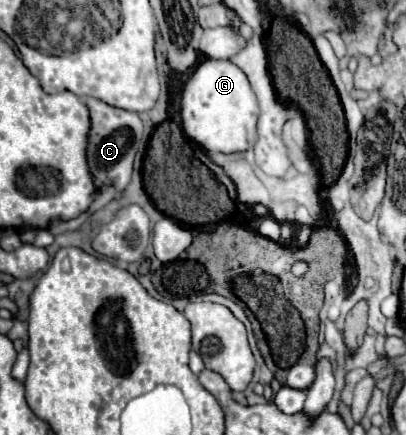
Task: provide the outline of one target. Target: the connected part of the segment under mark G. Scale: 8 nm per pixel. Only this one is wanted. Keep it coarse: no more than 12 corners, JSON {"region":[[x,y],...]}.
{"region":[[231,60],[183,88],[181,126],[209,154],[249,150],[259,106]]}

